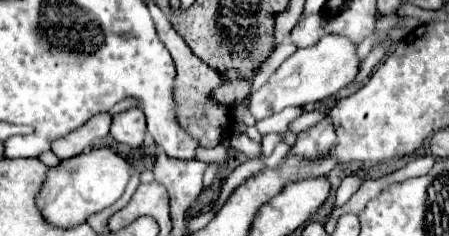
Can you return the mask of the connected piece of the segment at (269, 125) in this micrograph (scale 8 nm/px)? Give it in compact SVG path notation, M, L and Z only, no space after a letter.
M284 108L282 112L268 116L264 120L257 121L255 127L262 136L266 134L278 134L280 140L288 146L296 144L296 134L290 132L290 124L302 114L302 108Z

